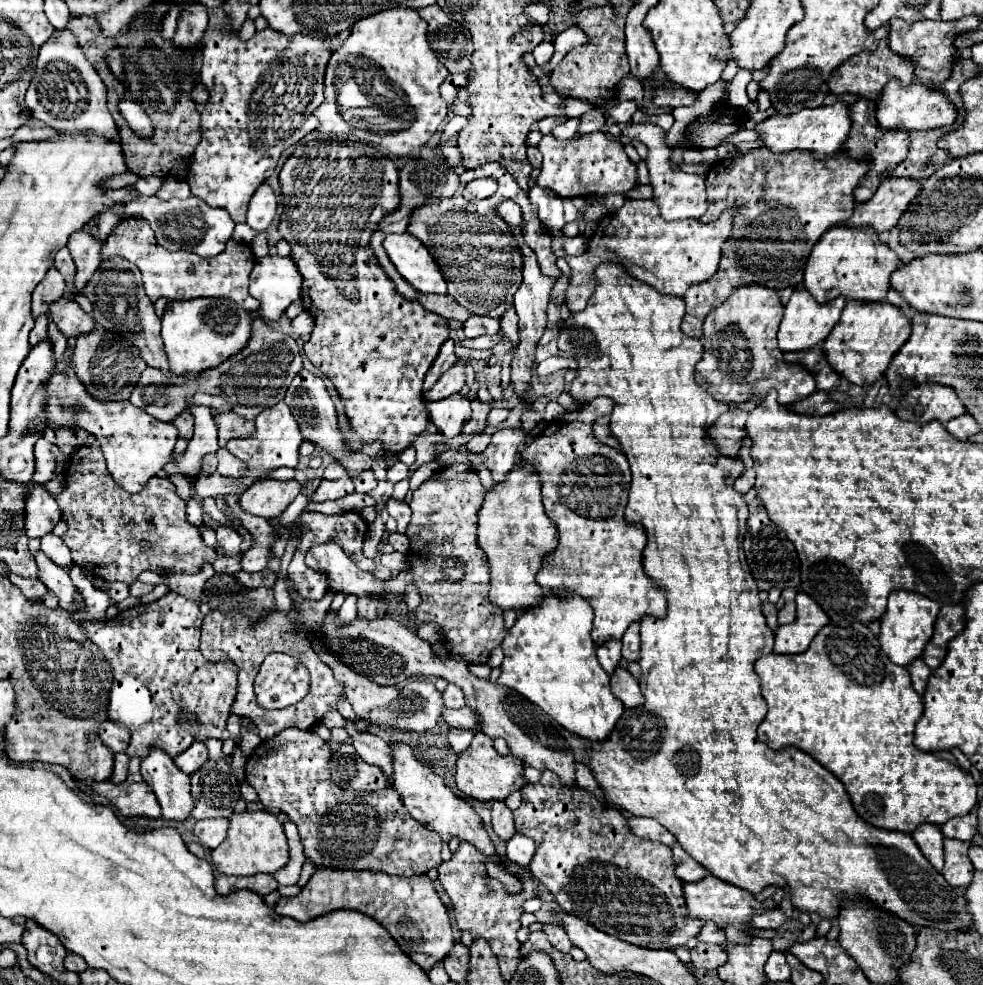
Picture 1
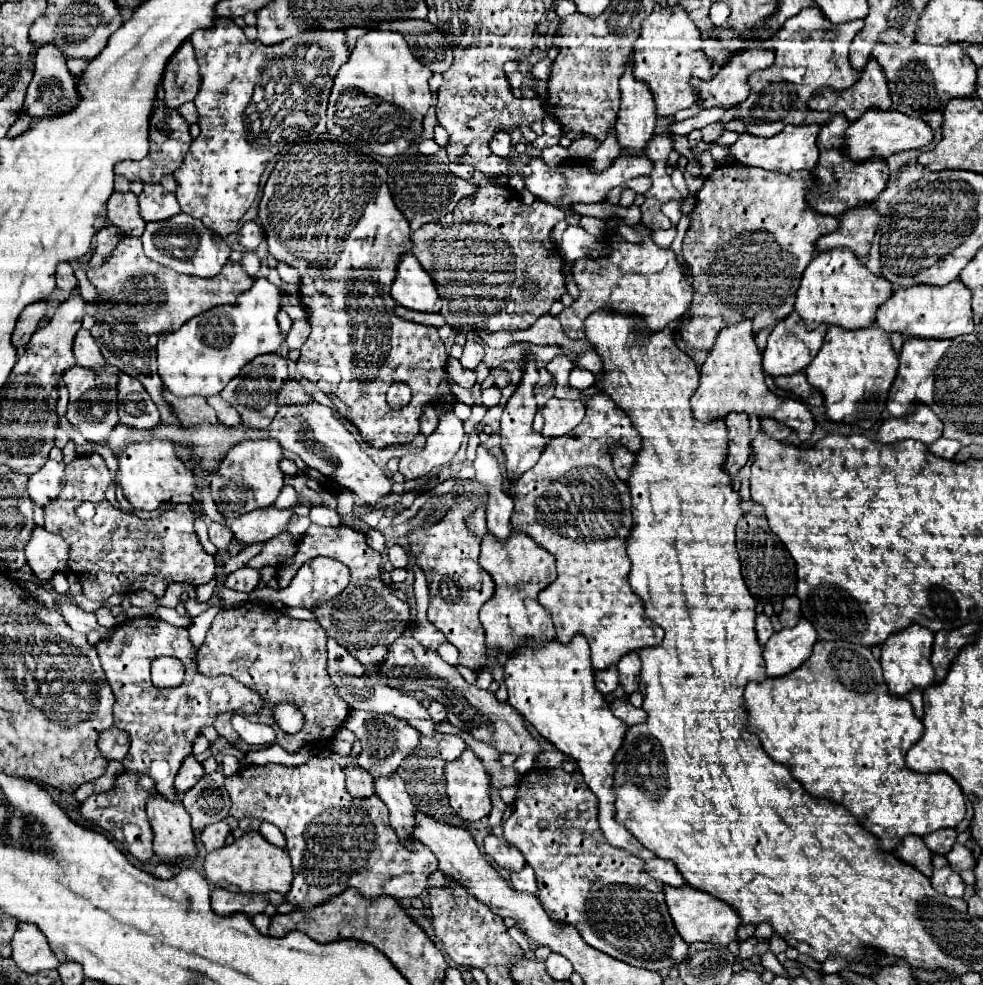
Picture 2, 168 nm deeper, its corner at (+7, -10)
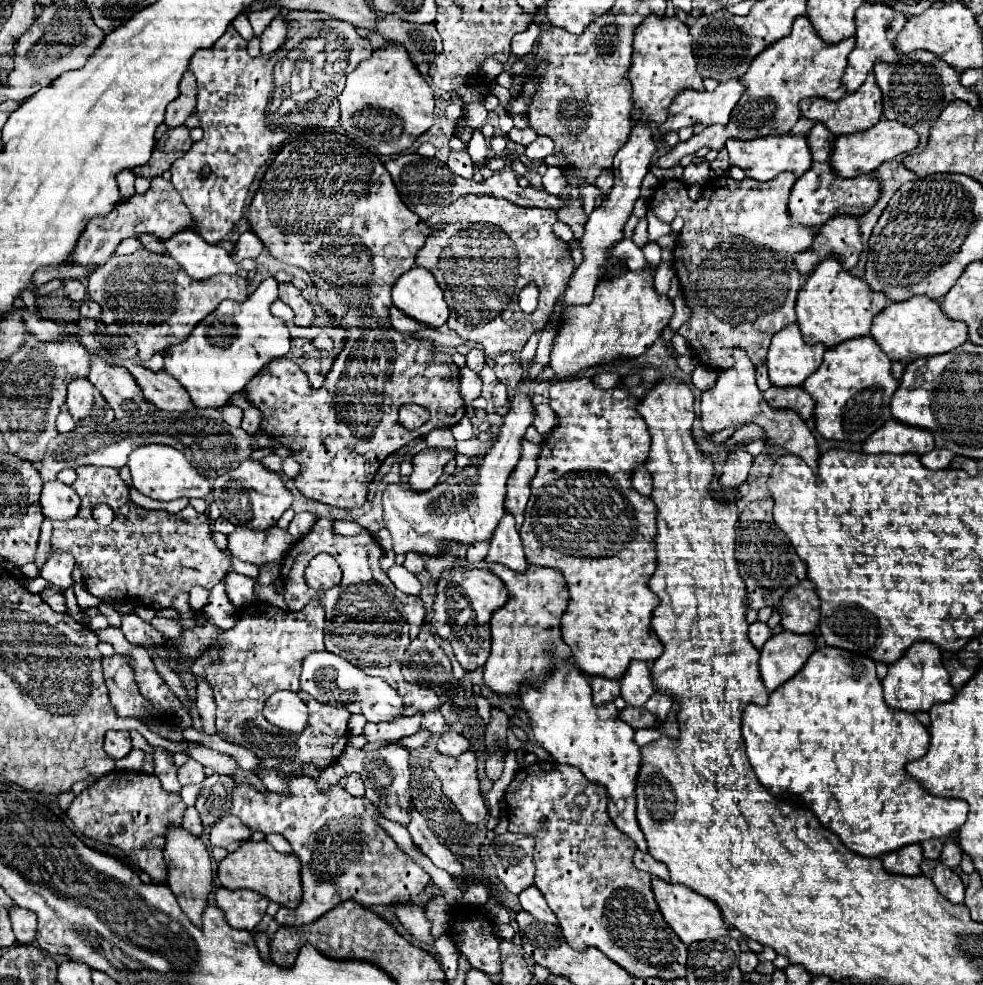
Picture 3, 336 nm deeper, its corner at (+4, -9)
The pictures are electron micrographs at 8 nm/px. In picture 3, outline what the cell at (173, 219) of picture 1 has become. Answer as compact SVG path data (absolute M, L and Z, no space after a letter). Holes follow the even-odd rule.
M194 229L180 231L180 235L172 235L172 239L160 241L164 245L164 251L168 257L180 263L180 267L196 281L208 279L218 273L234 275L238 269L256 269L254 261L248 263L236 263L232 255L220 247L220 245L210 245Z

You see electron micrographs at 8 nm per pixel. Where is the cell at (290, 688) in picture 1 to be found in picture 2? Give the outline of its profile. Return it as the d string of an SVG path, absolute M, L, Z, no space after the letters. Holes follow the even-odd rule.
M143 616L113 628L111 638L101 640L95 648L105 670L105 678L111 684L115 696L115 726L127 730L131 736L129 754L121 764L125 770L149 774L157 784L157 792L171 802L181 802L177 790L173 788L173 778L183 760L191 754L193 742L201 728L211 726L219 712L243 710L243 714L253 714L261 708L257 694L249 692L249 688L235 682L233 678L209 678L197 672L193 662L195 650L191 646L187 628L177 628L153 616ZM159 656L173 656L183 662L185 678L181 686L155 688L151 684L149 668L151 662Z

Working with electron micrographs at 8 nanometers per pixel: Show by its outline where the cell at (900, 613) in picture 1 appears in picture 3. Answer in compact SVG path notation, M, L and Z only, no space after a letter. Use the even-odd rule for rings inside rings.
M914 643L896 663L890 663L882 687L884 687L884 699L892 709L912 713L928 711L934 703L950 701L954 697L950 675L942 665L942 653L938 647L932 647L932 643Z

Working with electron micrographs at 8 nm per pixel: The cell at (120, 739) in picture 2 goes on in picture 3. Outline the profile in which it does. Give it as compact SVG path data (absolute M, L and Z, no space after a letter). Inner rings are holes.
M108 731L106 741L104 741L104 751L112 759L122 759L130 753L132 743L130 743L130 733L128 731Z

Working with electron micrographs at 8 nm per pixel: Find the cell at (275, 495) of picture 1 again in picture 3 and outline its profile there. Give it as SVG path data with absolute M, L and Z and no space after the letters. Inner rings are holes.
M278 525L268 527L268 531L248 531L248 527L236 527L236 531L228 535L228 549L240 561L262 565L282 559L294 541L296 539Z

